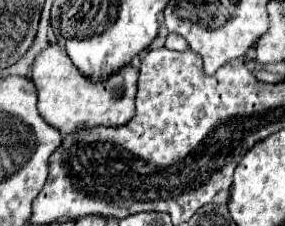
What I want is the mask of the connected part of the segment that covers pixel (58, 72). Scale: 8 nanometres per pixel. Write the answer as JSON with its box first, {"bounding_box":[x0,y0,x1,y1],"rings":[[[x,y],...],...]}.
{"bounding_box":[32,43,138,135],"rings":[[[58,43],[48,45],[32,65],[32,81],[38,91],[38,111],[48,125],[62,135],[70,135],[92,127],[118,127],[126,125],[136,113],[136,83],[138,69],[126,65],[104,83],[92,83],[72,65],[72,61],[58,49]]]}

